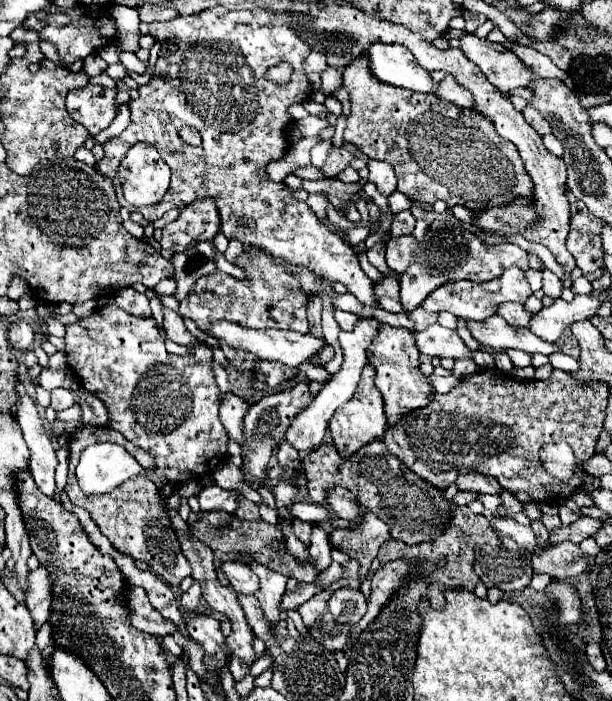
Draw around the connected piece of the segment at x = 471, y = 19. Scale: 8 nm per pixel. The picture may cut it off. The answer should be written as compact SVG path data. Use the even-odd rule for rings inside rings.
M465 10L465 12L463 12L463 20L465 20L465 30L467 30L467 32L475 32L487 18L485 18L483 14L473 14L473 12Z

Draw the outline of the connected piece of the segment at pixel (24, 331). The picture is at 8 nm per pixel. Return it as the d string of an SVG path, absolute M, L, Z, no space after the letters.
M15 322L9 326L9 342L17 352L27 352L33 346L33 330L27 322Z

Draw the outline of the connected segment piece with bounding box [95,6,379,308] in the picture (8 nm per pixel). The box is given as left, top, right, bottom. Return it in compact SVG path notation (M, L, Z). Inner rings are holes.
M215 6L211 10L203 10L201 14L179 16L167 22L149 24L149 32L151 36L155 36L155 40L171 40L179 46L179 50L175 54L167 54L165 58L157 60L157 72L153 80L145 86L139 86L139 98L129 102L131 104L129 126L103 146L105 156L97 160L95 170L99 170L99 174L113 180L119 205L129 208L130 212L141 212L147 222L159 220L171 208L185 206L185 204L191 204L193 200L211 196L217 200L217 206L219 206L221 232L229 240L235 238L243 246L255 246L273 256L281 256L291 264L307 266L315 274L325 276L331 282L339 280L363 306L379 308L379 302L375 298L375 284L361 270L355 250L351 250L351 246L347 246L341 238L335 238L335 234L327 234L327 230L319 226L315 212L305 202L297 200L293 190L285 182L273 182L265 172L265 166L271 160L283 158L293 146L293 140L287 134L287 126L293 122L293 116L289 114L289 106L301 104L311 96L311 82L303 70L303 62L311 52L311 44L301 36L303 30L297 26L297 24L305 24L307 18L311 16L301 12L297 14L273 12L265 8L227 12L223 6ZM283 62L293 66L291 80L287 84L275 84L267 80L267 70ZM183 126L191 126L201 134L201 140L203 140L201 146L189 146L179 138L177 132ZM135 142L153 144L161 152L161 158L165 160L165 164L171 168L171 186L167 194L159 204L149 208L136 209L127 203L121 192L121 182L115 176L115 170L123 160L123 154Z

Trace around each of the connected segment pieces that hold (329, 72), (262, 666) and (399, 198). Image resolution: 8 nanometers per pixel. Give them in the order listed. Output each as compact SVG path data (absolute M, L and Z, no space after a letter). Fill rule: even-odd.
M327 68L325 72L321 72L321 90L331 96L335 92L335 88L341 86L341 72L343 70L335 70L335 68Z
M267 654L267 656L263 656L263 658L257 658L257 660L251 664L251 676L255 678L255 676L259 676L261 672L269 670L271 666L273 666L273 656L271 656L271 654Z
M393 192L393 194L389 196L389 208L391 208L393 214L397 214L397 212L401 212L401 210L411 208L411 202L409 202L401 192Z

